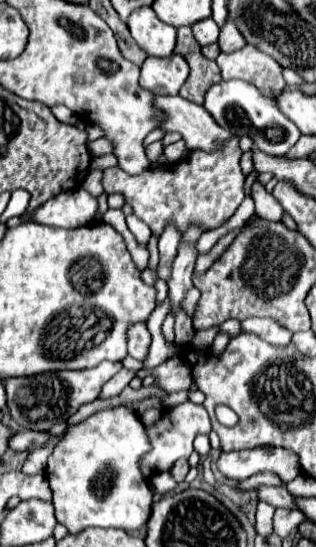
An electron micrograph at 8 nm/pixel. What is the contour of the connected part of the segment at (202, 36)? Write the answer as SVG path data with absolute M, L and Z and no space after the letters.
M211 18L201 20L201 22L193 24L193 26L191 26L191 30L193 30L195 40L197 40L201 46L207 46L207 44L211 44L211 42L217 42L219 26L217 26Z

